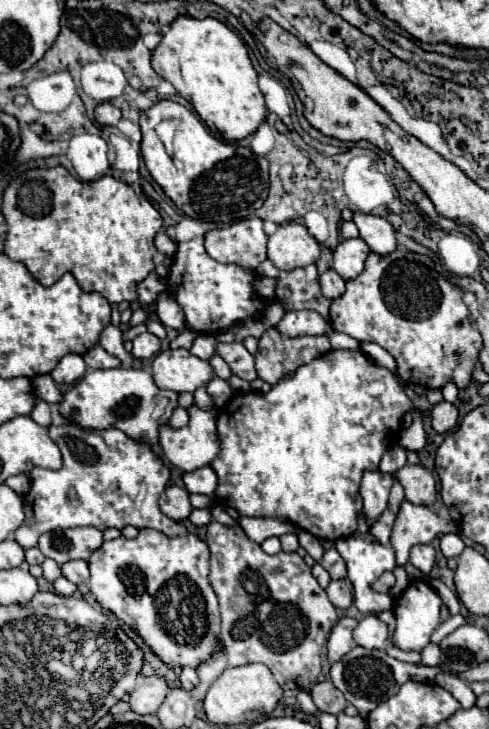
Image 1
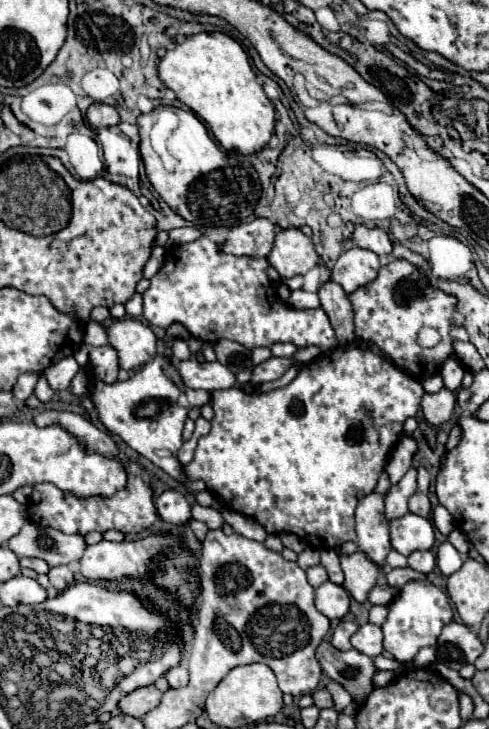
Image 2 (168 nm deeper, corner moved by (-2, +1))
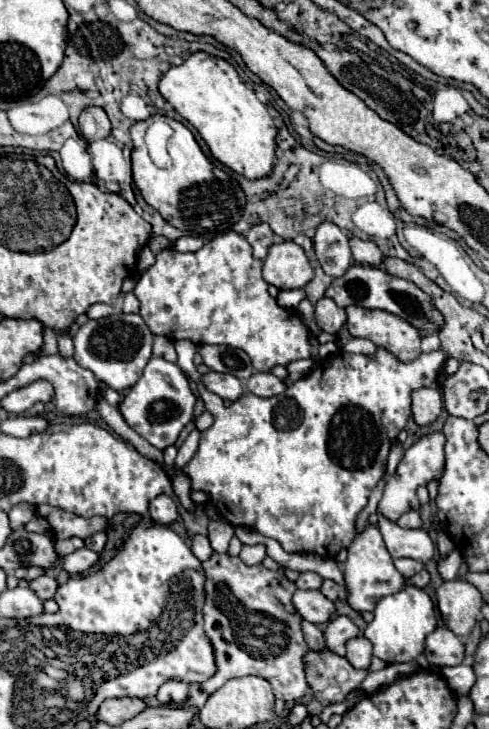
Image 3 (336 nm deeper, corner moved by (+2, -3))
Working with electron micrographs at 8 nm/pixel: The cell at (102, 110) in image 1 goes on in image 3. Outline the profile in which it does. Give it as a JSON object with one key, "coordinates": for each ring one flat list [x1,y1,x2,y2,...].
{"coordinates":[[86,107,80,115,80,133,88,143,106,139,110,135,110,121,108,121,108,115,104,113,104,109]]}

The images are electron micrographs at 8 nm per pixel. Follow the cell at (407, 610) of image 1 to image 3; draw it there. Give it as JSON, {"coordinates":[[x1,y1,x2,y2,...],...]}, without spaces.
{"coordinates":[[404,587,394,595,382,597,374,609,374,619,364,629,364,637,374,645,374,655,390,663,414,661,424,651,424,639,436,629,432,599,418,587]]}

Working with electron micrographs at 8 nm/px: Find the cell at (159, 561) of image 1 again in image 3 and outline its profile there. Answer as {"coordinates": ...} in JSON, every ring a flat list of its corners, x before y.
{"coordinates":[[82,547,62,559,62,569,66,569,70,575,74,575,74,573,88,571,96,561,98,561,98,553]]}

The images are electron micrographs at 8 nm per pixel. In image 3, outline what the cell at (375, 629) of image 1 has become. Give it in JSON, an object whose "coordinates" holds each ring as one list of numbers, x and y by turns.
{"coordinates":[[362,635,356,639,348,641,348,651,346,651,346,659,354,669,368,669,370,667,370,657,372,657,372,643,368,643,368,639,364,639]]}

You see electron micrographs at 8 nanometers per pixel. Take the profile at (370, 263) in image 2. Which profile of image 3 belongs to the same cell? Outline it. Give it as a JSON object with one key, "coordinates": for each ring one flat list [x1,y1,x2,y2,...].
{"coordinates":[[352,265,342,277,334,279,332,285,326,291,326,297,330,297,336,305,340,307,350,307,350,305,360,305,364,309,380,309,380,311,388,311,396,317,406,319,412,327,416,327,422,335,432,335,432,333,440,333,440,329,444,327,444,317,442,313,434,307,432,297,428,293,424,293,422,289,418,289,412,281,408,279,400,279,394,277,390,273,386,273,380,267,360,267,360,265]]}

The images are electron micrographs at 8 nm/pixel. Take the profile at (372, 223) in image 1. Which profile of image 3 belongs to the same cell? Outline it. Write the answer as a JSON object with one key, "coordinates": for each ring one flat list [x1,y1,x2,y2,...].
{"coordinates":[[352,237,350,239,350,249,352,249,354,261,360,263,360,265,378,267,382,263,382,259,384,259,382,251,376,247,374,241,362,241,358,237]]}

